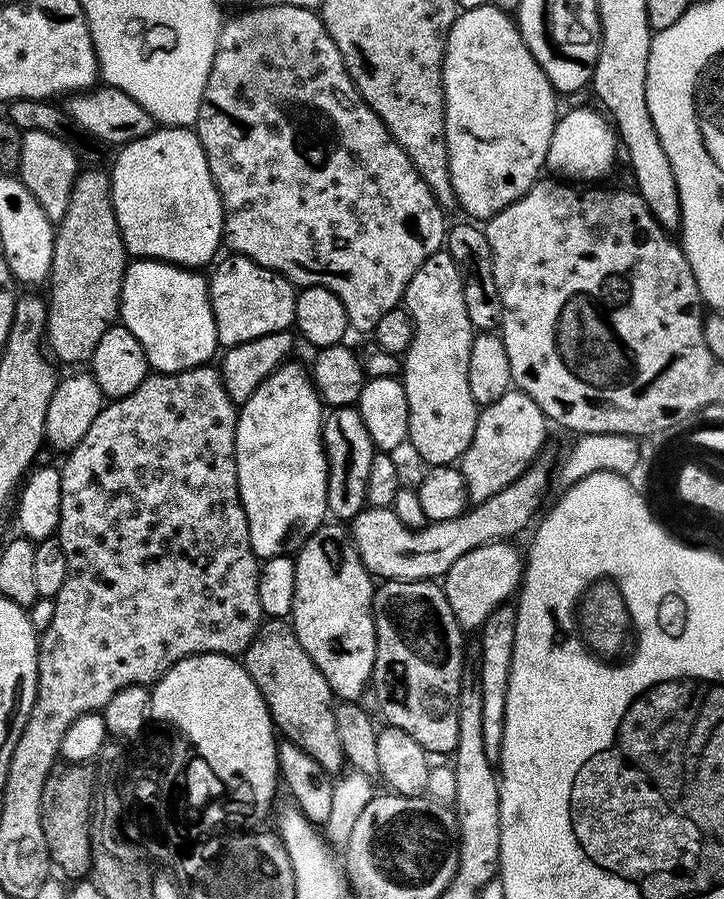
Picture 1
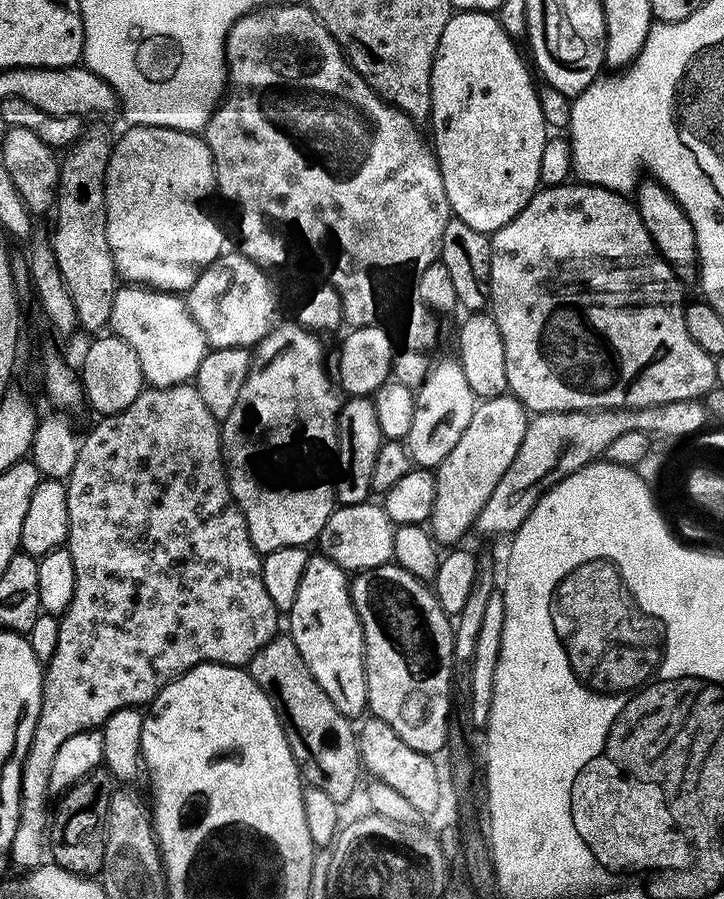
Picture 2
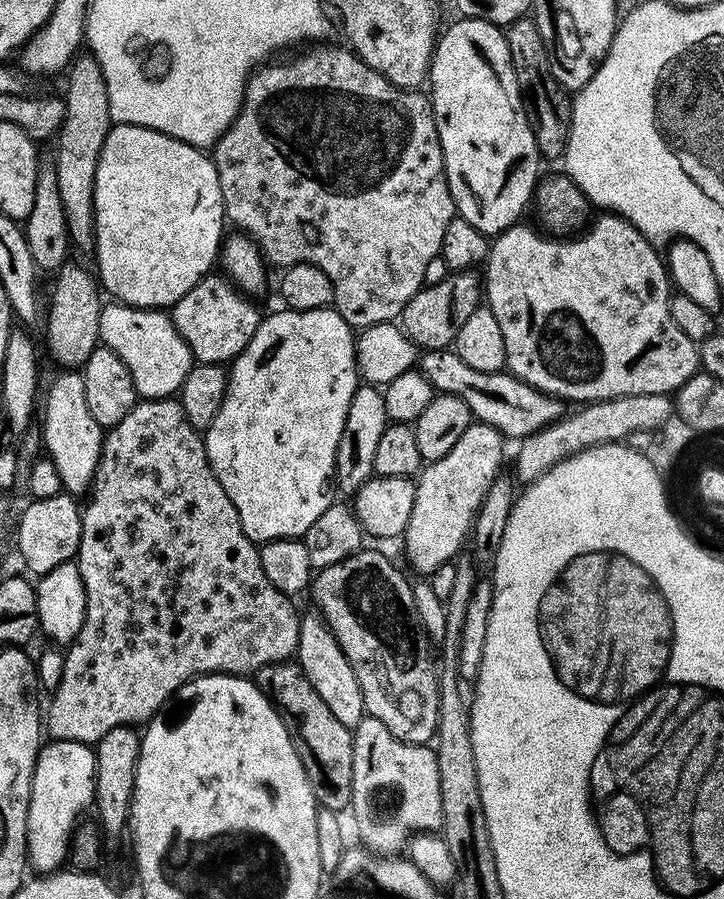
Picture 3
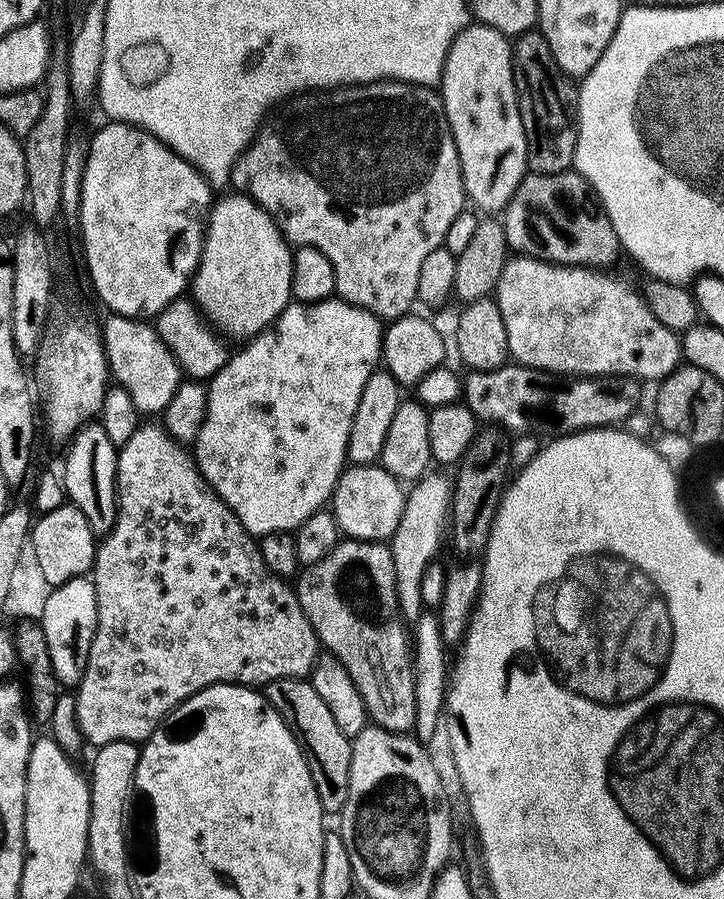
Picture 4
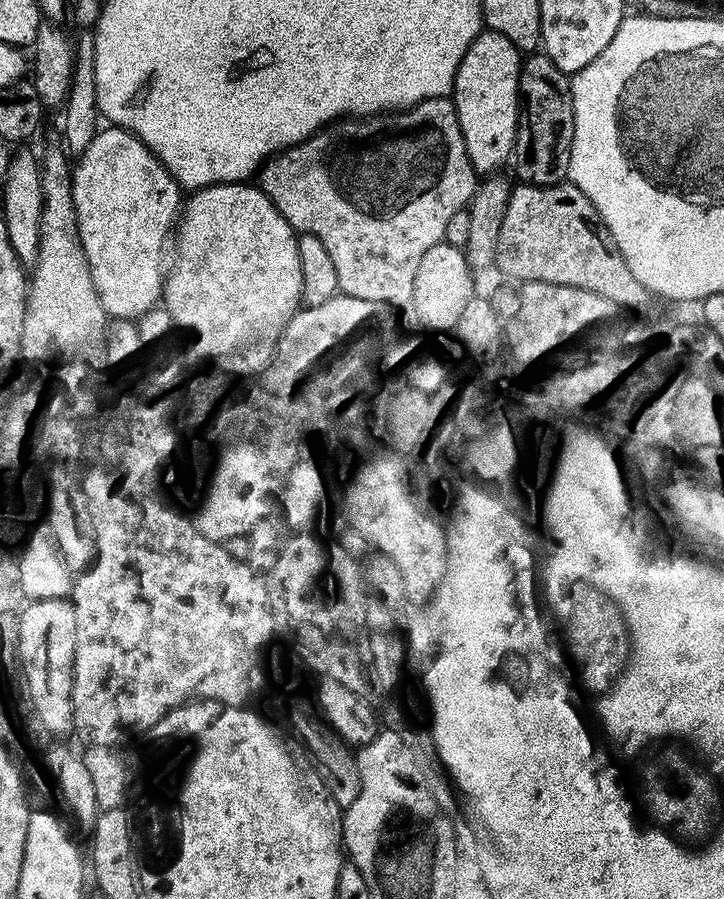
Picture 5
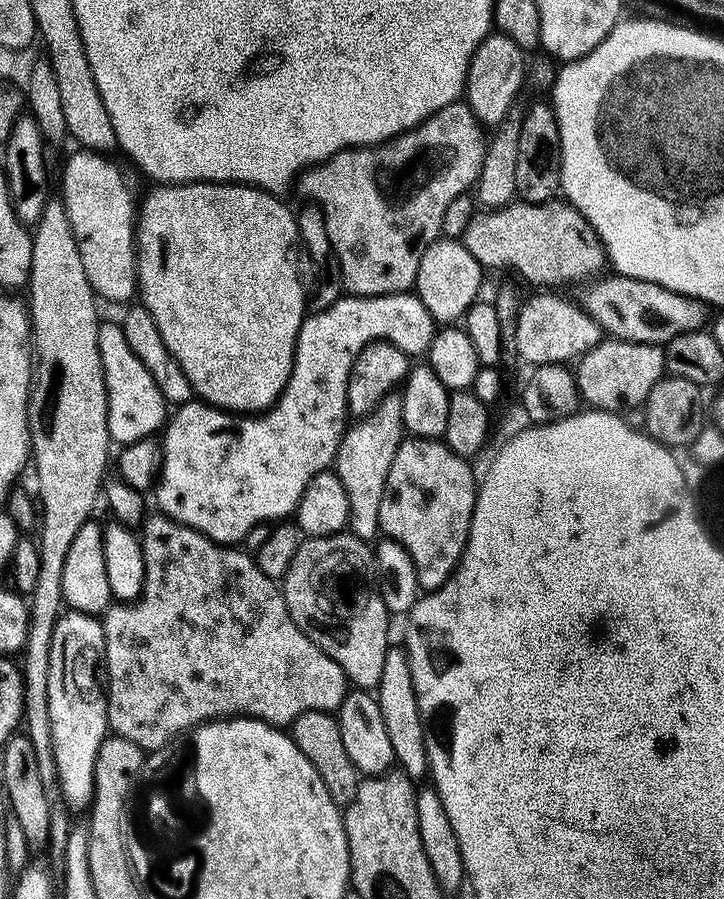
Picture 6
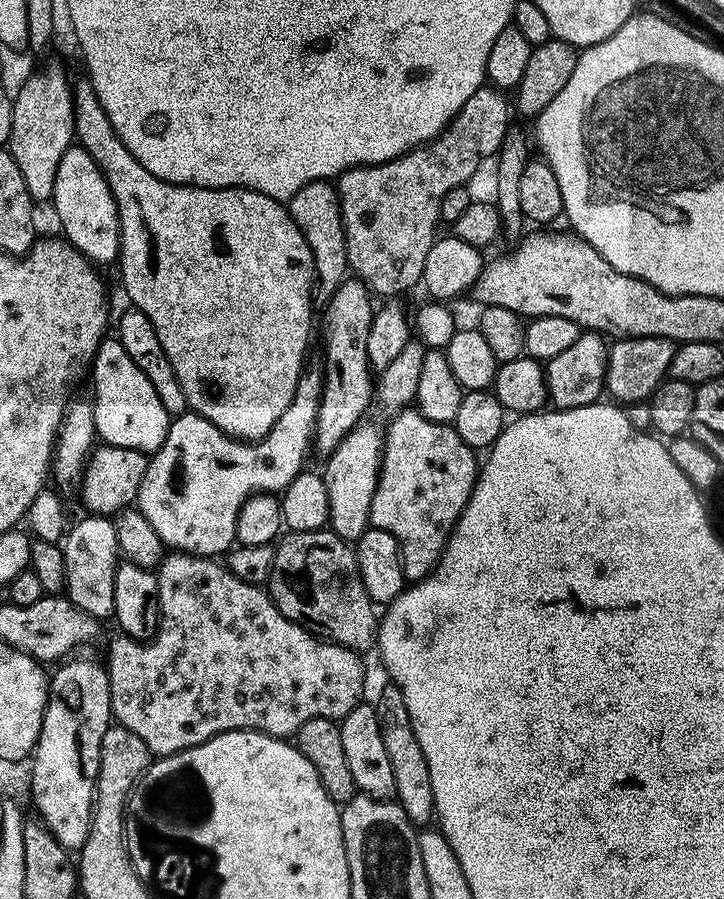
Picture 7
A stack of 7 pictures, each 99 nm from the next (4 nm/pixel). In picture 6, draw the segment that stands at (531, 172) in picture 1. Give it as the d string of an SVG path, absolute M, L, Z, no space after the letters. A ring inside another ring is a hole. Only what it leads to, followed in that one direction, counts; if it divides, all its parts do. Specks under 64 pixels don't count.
M493 31L478 46L468 67L466 103L472 107L481 124L498 126L508 117L509 112L513 111L515 104L512 103L515 102L524 80L526 84L524 56L526 56L525 49L520 48L510 38L506 38L497 31Z

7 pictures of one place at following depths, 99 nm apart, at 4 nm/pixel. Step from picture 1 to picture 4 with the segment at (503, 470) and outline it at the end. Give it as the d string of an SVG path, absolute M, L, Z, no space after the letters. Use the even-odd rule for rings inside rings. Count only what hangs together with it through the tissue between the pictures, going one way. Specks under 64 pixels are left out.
M429 470L407 489L402 518L394 530L390 547L394 558L396 602L405 621L414 622L422 611L422 570L437 559L440 543L445 543L446 529L452 511L452 480L442 473Z

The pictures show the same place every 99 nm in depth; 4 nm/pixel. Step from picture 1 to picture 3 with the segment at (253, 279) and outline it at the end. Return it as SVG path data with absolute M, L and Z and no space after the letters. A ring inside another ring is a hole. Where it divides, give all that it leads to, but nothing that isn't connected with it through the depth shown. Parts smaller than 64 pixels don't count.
M209 274L203 276L178 302L173 304L170 315L178 334L190 346L193 361L202 364L227 365L244 351L244 347L254 338L262 319L251 299L246 298L235 284L229 282L223 275Z

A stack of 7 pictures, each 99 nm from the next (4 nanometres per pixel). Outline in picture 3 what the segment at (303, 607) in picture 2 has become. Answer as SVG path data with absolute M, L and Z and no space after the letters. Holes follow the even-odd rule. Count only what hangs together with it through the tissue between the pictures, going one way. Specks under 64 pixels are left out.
M319 614L311 615L300 616L295 659L306 674L306 678L310 678L310 686L314 686L314 690L318 690L322 702L326 702L326 707L334 713L334 718L338 718L338 722L342 722L342 726L354 730L366 714L362 686L358 686L358 678L354 675L354 669L351 668L350 662L346 662L346 654L342 654L342 646L338 646L324 617Z

